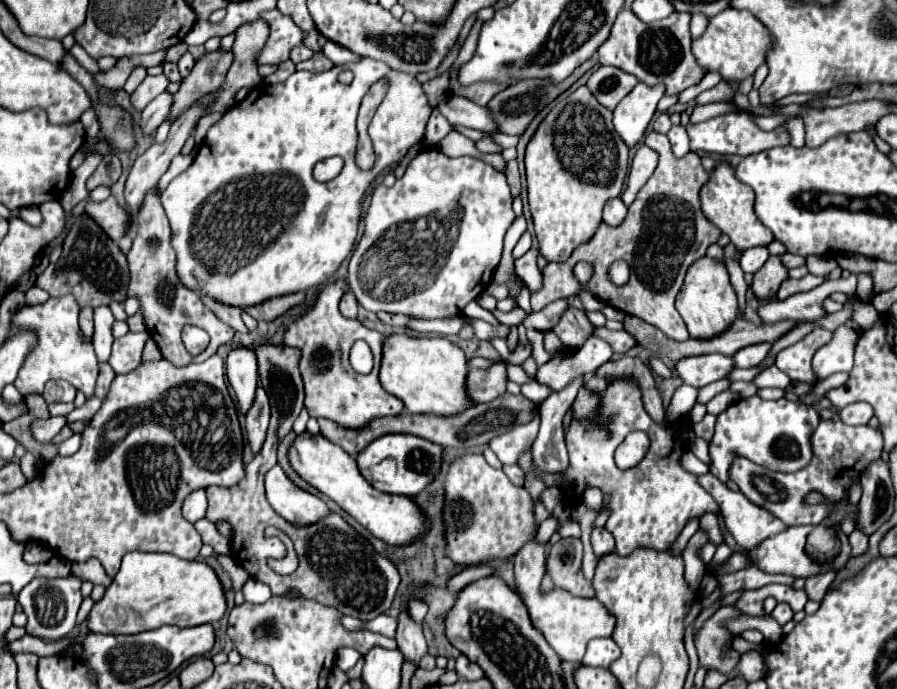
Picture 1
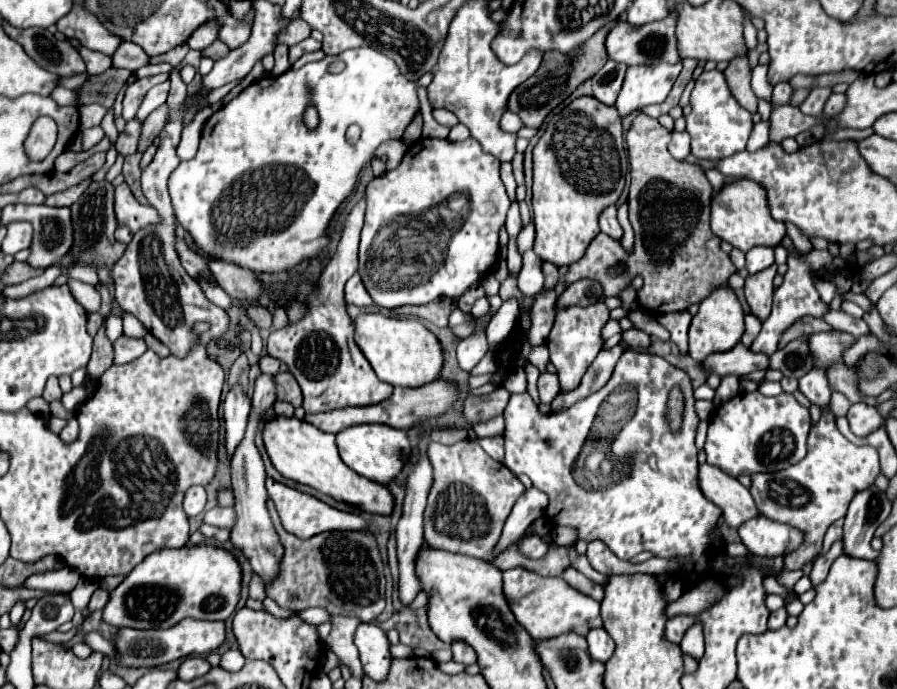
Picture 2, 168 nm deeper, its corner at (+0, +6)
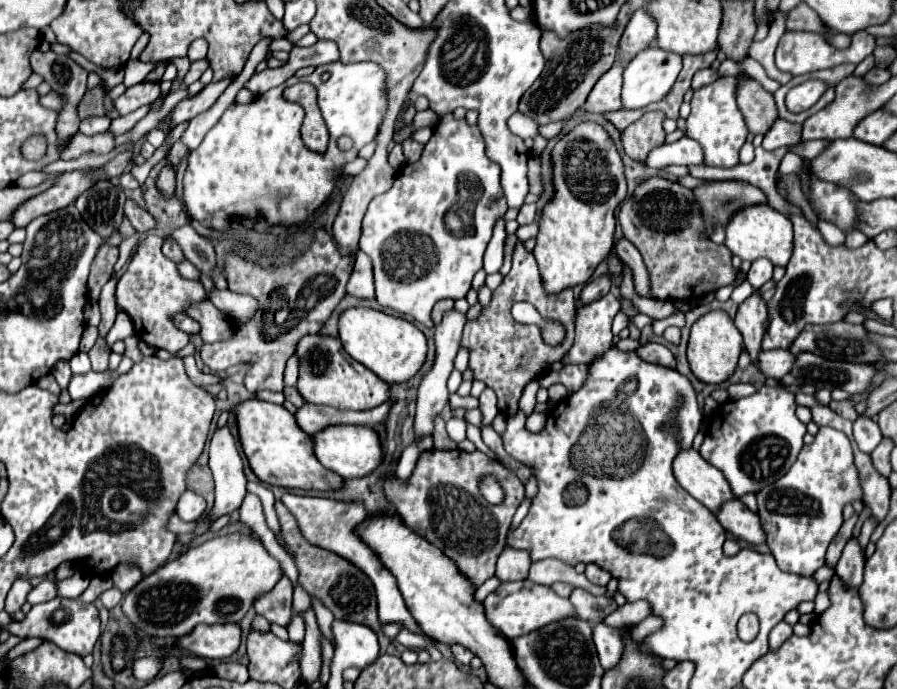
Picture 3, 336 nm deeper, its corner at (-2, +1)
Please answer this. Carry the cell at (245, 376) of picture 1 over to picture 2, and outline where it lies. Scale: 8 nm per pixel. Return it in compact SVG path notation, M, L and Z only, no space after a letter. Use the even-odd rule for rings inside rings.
M236 385L228 391L226 399L224 399L224 419L226 419L226 447L228 453L232 455L236 445L242 441L244 437L244 429L246 429L246 421L248 421L248 413L250 413L250 397L248 393Z

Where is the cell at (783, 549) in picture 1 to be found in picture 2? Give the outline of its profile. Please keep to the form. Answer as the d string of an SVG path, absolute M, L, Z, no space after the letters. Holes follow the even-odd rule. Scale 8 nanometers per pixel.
M768 517L748 521L738 535L754 557L786 557L804 541L804 533L798 527L784 525Z

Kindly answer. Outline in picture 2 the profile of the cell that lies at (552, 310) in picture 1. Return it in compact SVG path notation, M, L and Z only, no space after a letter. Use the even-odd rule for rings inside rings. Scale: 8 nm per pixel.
M582 279L582 281L576 281L572 283L556 301L556 311L558 309L564 309L564 307L570 307L570 305L580 305L580 307L586 307L586 305L592 305L592 303L598 303L602 301L602 287L598 285L598 281L590 281L590 279Z

